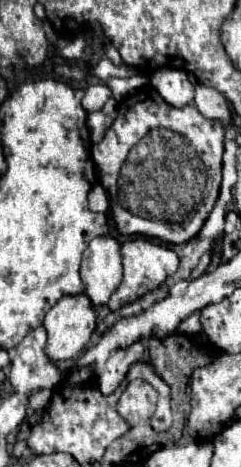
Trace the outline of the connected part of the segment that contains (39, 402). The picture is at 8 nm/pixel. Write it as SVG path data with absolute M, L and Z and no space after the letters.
M42 389L38 393L32 393L30 395L30 407L34 411L42 411L42 409L46 409L50 405L50 397L52 397L50 389Z

